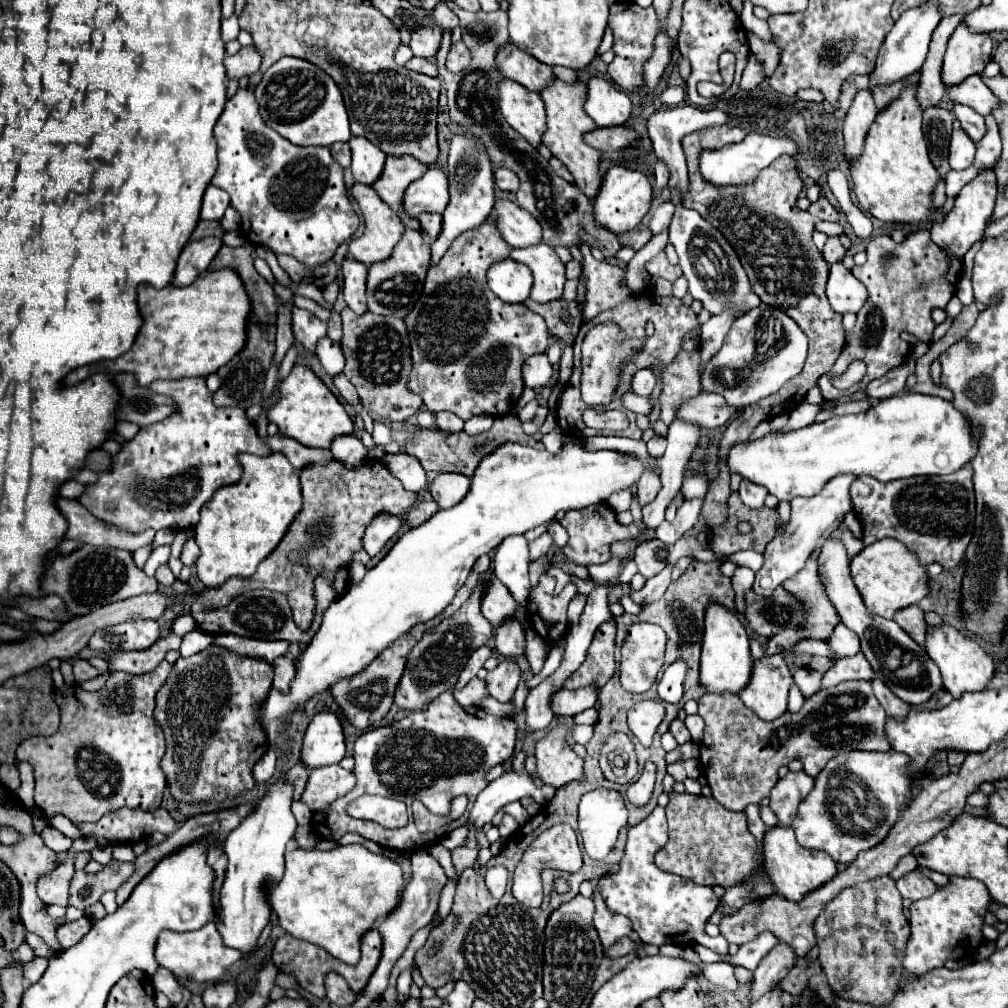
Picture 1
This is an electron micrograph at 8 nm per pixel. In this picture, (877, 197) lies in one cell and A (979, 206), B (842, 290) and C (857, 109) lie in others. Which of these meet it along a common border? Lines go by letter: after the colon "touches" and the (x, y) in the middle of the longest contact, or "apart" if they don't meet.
A: touches (938, 221)
B: apart
C: touches (864, 137)

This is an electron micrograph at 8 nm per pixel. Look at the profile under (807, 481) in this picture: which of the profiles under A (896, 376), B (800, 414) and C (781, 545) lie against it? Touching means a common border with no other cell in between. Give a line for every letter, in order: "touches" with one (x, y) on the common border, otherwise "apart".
A: touches (889, 397)
B: touches (791, 429)
C: touches (824, 485)

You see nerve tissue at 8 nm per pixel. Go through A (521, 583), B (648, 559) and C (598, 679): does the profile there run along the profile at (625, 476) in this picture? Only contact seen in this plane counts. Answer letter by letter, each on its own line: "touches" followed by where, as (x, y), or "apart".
A: touches (509, 536)
B: apart
C: apart

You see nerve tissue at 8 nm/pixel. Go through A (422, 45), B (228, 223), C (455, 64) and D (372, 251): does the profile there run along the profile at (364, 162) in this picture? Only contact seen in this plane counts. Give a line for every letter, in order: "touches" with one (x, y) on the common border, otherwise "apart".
A: apart
B: apart
C: apart
D: touches (363, 183)

